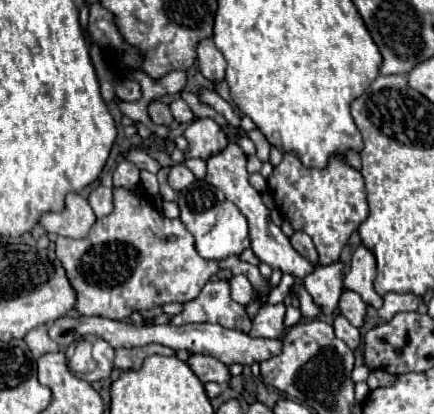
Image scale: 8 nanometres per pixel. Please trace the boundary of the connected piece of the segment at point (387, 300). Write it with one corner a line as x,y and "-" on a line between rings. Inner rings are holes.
390,292
384,296
384,306
378,310
380,318
390,320
398,312
414,312
418,308
418,298
414,294
398,294

